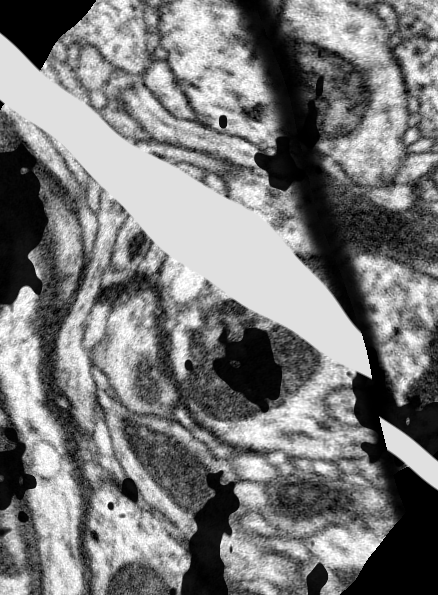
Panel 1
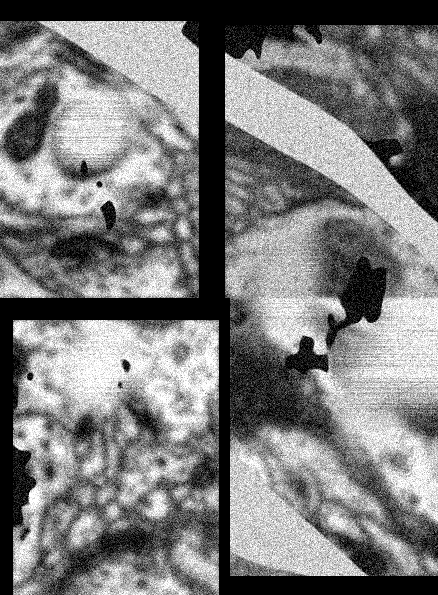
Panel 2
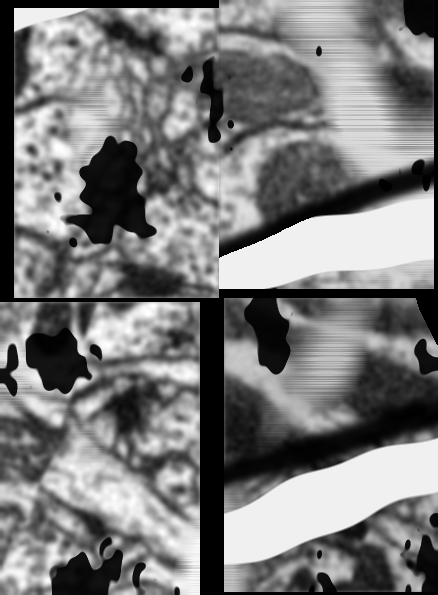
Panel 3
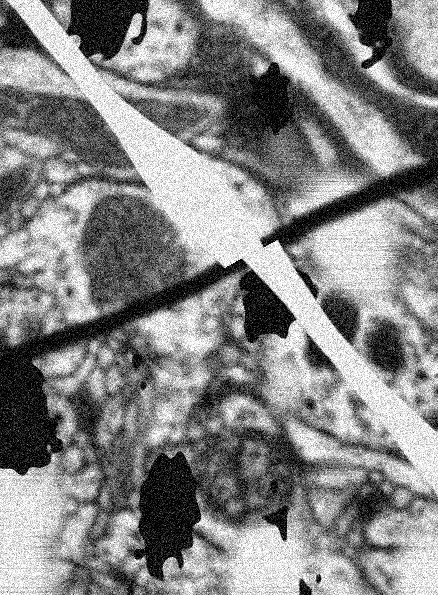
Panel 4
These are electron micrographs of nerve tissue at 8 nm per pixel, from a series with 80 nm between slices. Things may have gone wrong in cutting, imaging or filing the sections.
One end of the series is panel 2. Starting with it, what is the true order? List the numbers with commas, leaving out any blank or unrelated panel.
2, 3, 4, 1

